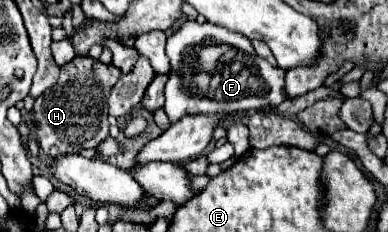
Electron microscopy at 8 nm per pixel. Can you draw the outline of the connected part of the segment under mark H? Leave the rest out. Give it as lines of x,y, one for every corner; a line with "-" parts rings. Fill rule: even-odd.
76,56
60,68
56,86
38,96
32,108
36,140
48,158
56,160
62,154
78,154
84,148
96,148
108,136
106,100
120,74
120,68
114,64
102,64
90,56

